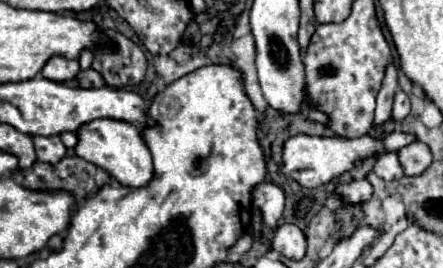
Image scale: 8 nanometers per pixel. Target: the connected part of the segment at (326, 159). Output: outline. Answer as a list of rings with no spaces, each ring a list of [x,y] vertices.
[[[394,130],[394,132],[378,136],[378,138],[360,136],[360,138],[354,138],[354,140],[350,140],[350,138],[318,138],[318,136],[300,134],[300,136],[292,136],[284,144],[282,172],[288,178],[296,180],[300,186],[314,188],[314,186],[322,186],[322,184],[330,182],[332,178],[340,176],[342,172],[348,172],[358,158],[366,158],[370,154],[380,154],[380,152],[396,152],[402,146],[408,146],[414,140],[416,140],[416,136],[404,134],[400,130]]]

